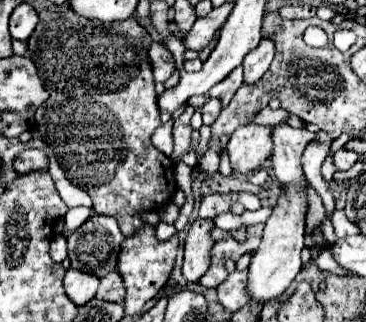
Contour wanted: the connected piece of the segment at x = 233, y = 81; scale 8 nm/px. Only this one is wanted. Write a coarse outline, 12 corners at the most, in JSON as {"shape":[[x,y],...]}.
{"shape":[[242,67],[222,79],[210,97],[218,97],[226,107],[240,85]]}

